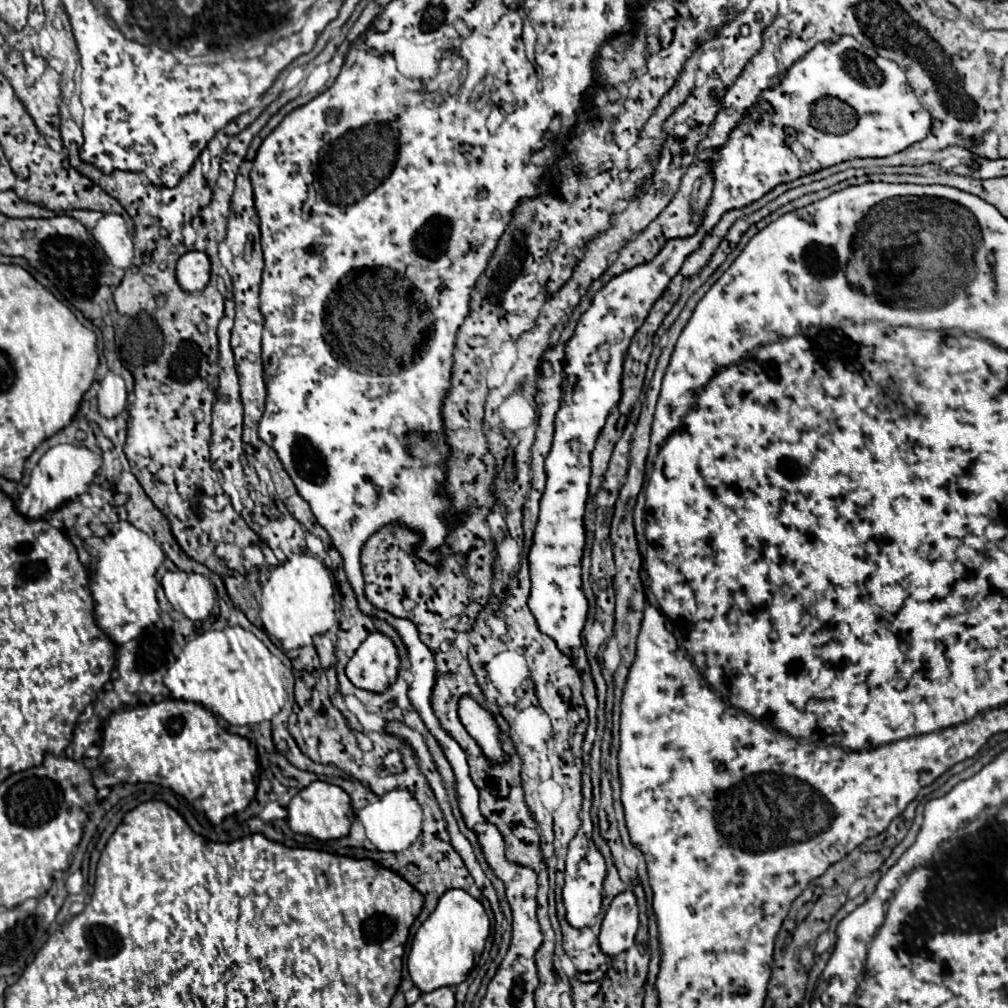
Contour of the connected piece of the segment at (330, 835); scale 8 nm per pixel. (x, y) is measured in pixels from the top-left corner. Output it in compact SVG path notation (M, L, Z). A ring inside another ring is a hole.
M321 780L313 782L307 788L303 788L301 792L297 792L293 796L293 800L289 802L287 812L289 812L287 822L289 822L293 832L309 834L317 840L335 840L335 838L347 836L351 822L355 818L349 794L343 788L329 784L329 782L321 782Z

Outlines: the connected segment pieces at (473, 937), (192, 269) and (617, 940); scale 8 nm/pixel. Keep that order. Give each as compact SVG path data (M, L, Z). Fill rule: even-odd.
M463 890L445 892L439 898L435 912L421 924L419 932L411 942L407 968L413 984L421 992L433 992L435 988L443 986L459 986L483 954L489 932L491 920L477 898Z
M187 252L177 262L177 282L185 292L201 292L211 278L211 262L205 252Z
M633 890L617 894L603 918L599 946L605 954L615 956L633 946L639 926L639 906Z

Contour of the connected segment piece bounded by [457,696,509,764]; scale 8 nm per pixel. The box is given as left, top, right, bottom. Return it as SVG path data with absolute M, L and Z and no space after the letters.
M461 696L459 698L459 718L465 730L475 738L487 760L495 764L503 764L509 760L507 752L501 746L499 726L495 716L485 710L473 696Z

